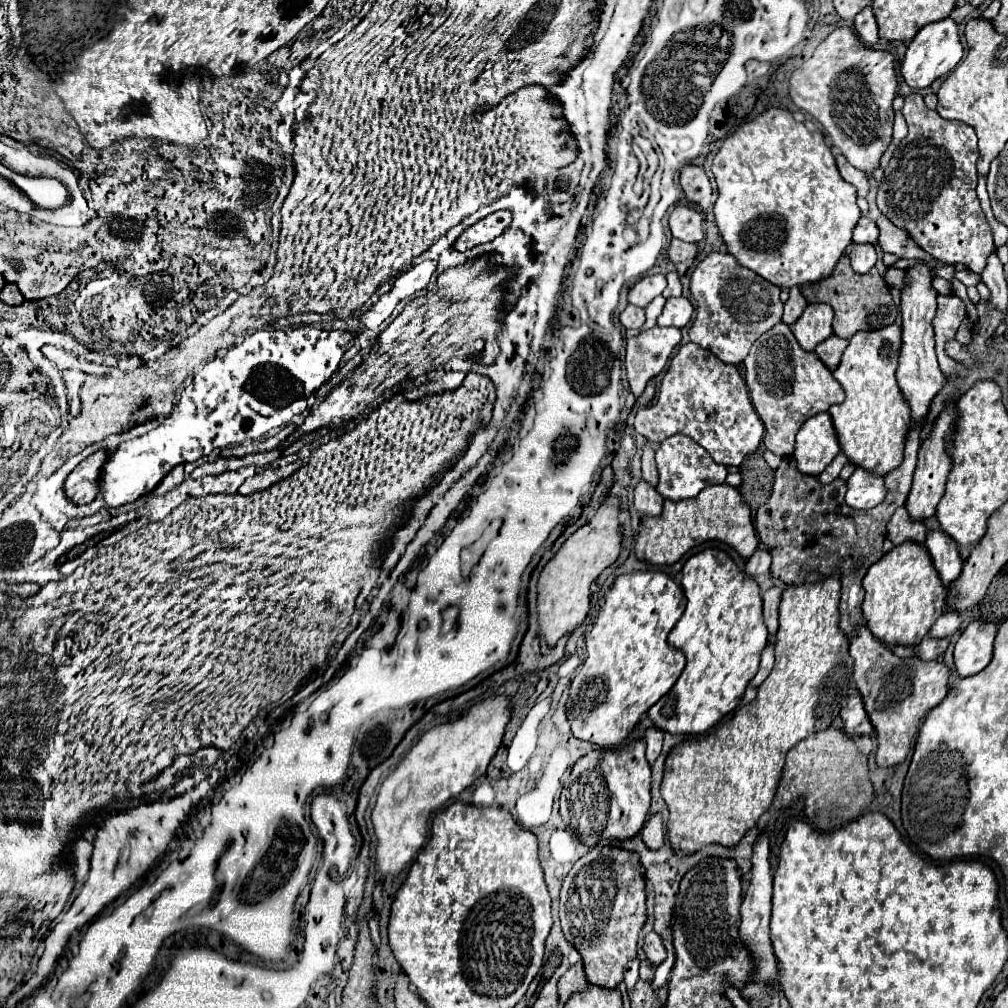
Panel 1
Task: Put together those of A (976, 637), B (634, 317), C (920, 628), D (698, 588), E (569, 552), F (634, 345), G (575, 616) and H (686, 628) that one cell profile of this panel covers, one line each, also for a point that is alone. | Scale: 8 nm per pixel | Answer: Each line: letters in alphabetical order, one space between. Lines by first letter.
A
B
C
D H
E G
F

